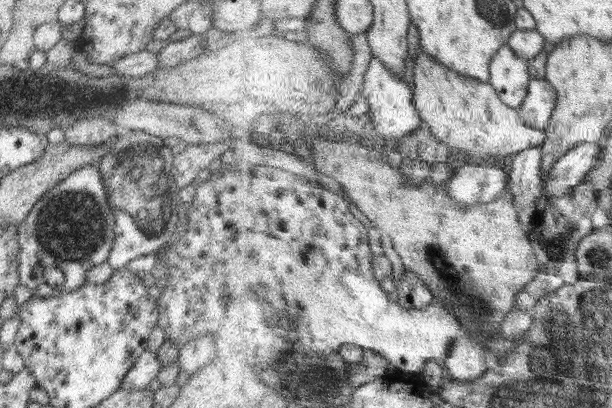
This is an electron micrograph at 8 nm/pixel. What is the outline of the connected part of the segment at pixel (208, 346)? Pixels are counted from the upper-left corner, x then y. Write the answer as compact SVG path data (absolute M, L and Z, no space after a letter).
M203 334L183 347L176 364L180 371L186 372L189 376L198 372L200 368L208 366L213 358L216 358L216 343L209 334Z

